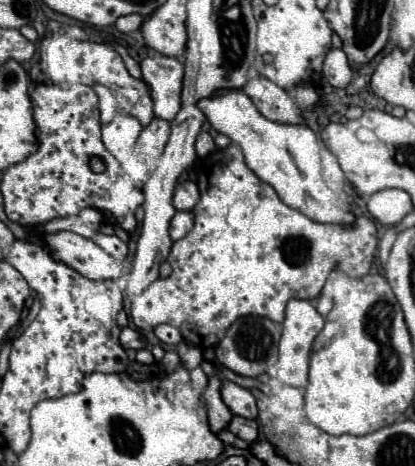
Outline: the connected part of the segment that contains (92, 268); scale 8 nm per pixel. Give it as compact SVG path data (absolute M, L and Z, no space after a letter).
M57 232L45 236L51 256L91 280L117 280L123 276L124 262L113 260L93 240L75 232Z

